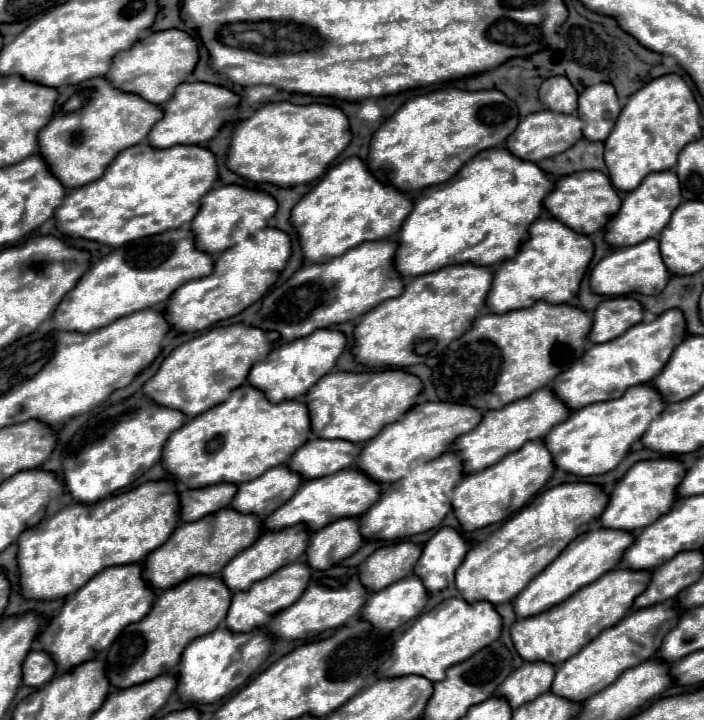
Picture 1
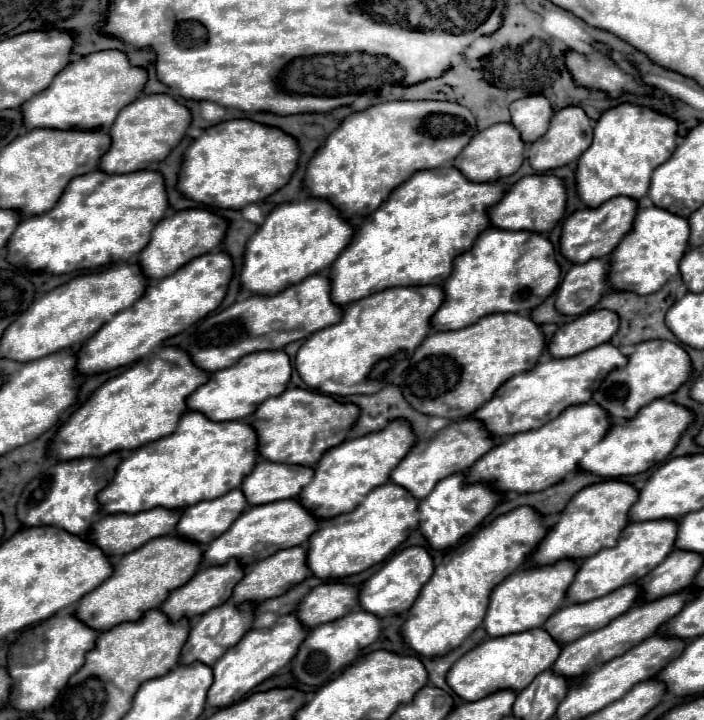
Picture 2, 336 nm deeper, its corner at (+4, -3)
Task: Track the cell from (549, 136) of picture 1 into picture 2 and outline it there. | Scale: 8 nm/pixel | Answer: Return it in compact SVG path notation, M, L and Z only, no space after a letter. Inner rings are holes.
M498 123L492 125L480 133L476 133L472 137L472 141L462 149L462 153L454 159L454 165L470 179L470 181L496 181L502 177L508 177L512 173L516 173L524 161L524 149L526 143L522 141L518 129L514 129L514 125L510 123Z

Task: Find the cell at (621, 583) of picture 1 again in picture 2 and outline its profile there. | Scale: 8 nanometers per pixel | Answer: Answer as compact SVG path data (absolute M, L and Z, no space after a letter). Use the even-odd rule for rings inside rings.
M542 627L502 637L490 637L462 655L448 671L446 681L454 693L466 701L478 701L500 689L522 691L526 685L530 685L530 681L534 681L534 677L538 677L538 673L554 665L560 651L562 645L558 645L558 641L554 641L554 637L550 637L550 633L546 633Z

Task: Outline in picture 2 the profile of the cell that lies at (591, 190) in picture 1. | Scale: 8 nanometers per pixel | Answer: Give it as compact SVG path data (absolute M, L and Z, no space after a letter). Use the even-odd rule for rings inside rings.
M528 175L522 177L504 197L498 205L494 205L488 215L494 227L500 229L512 229L512 231L536 231L536 233L548 233L552 231L566 213L566 185L556 175Z

